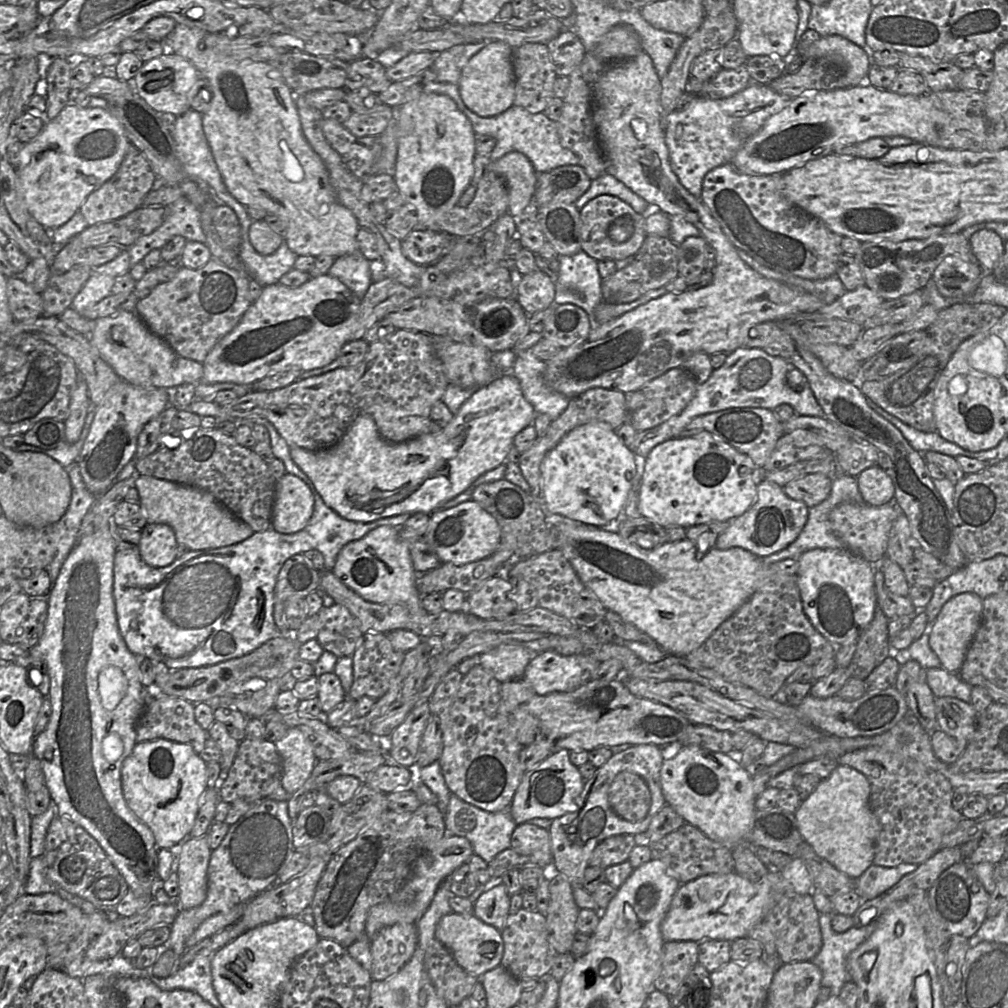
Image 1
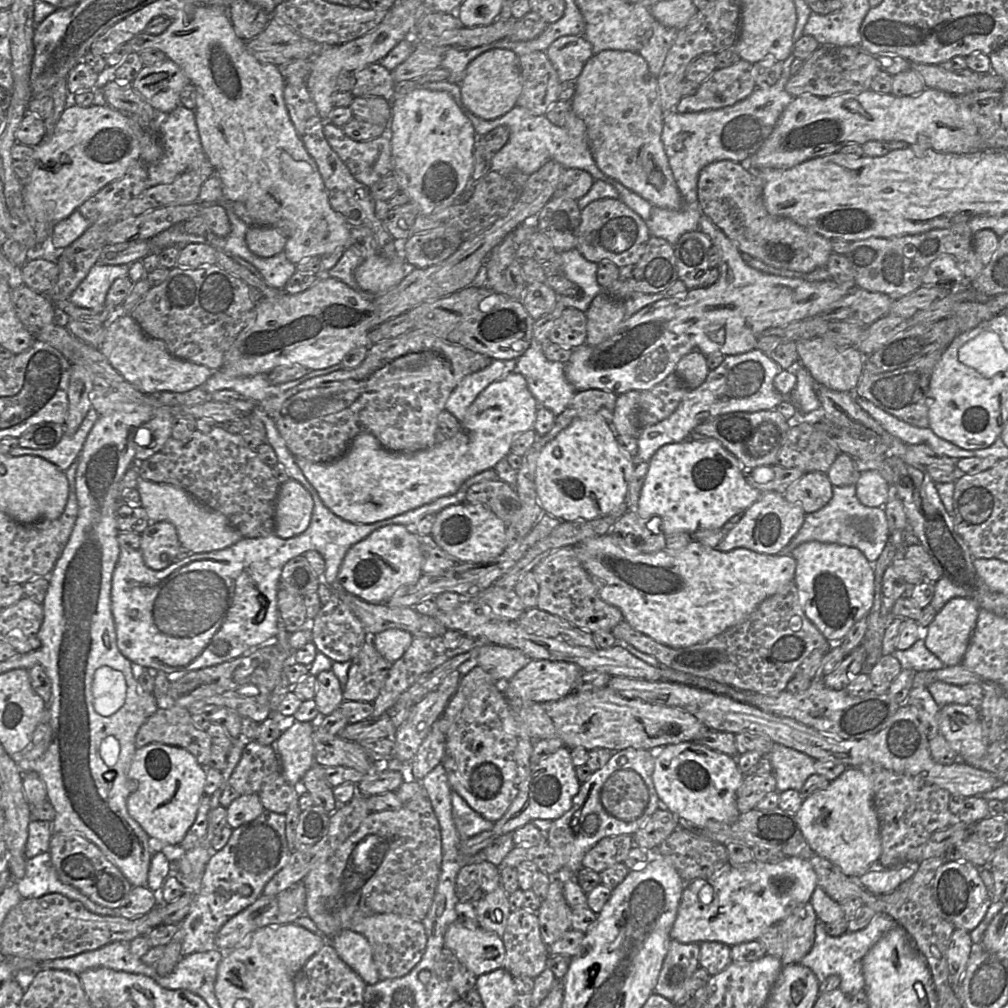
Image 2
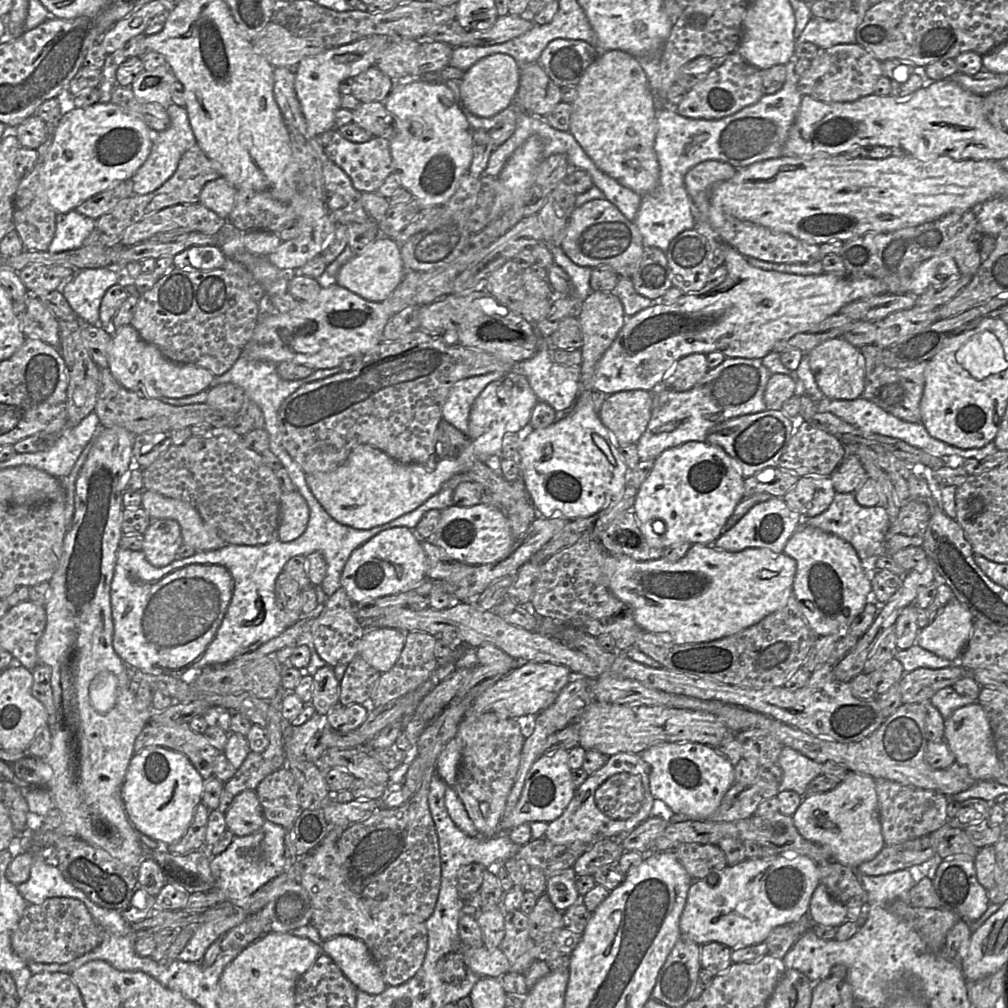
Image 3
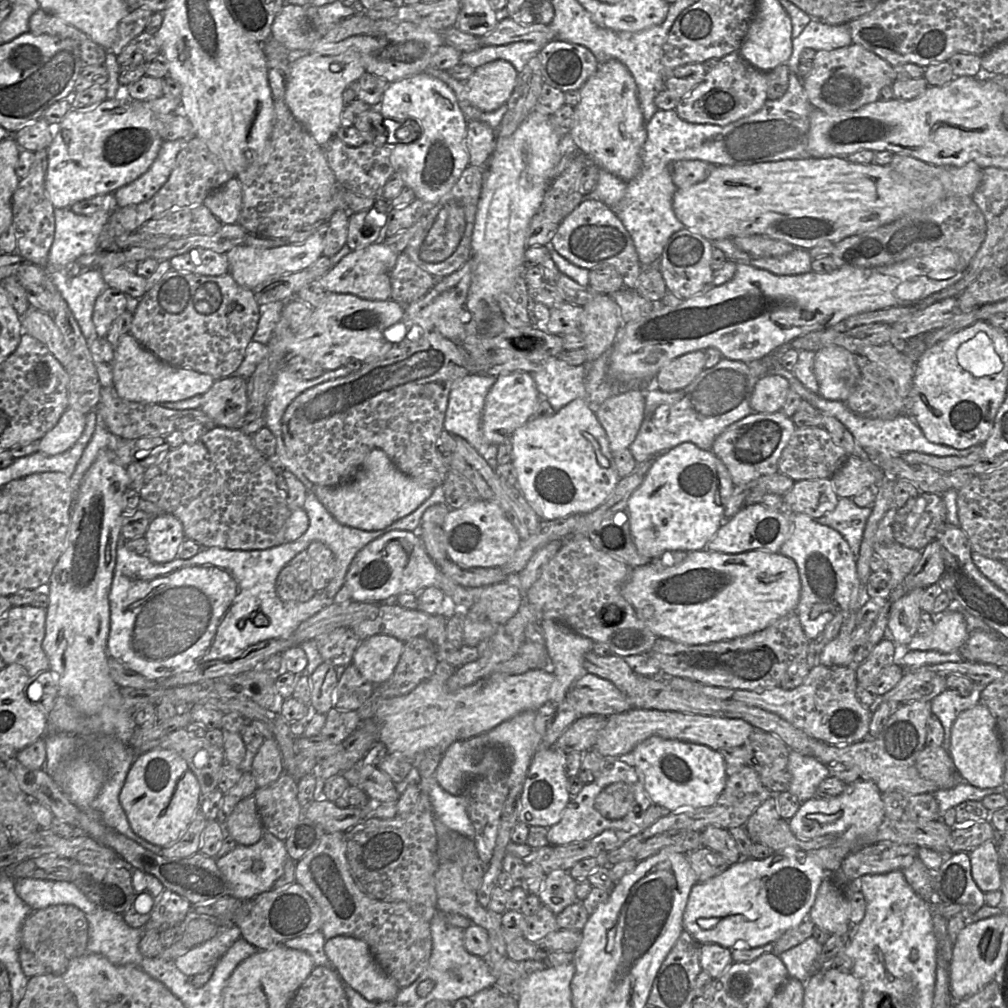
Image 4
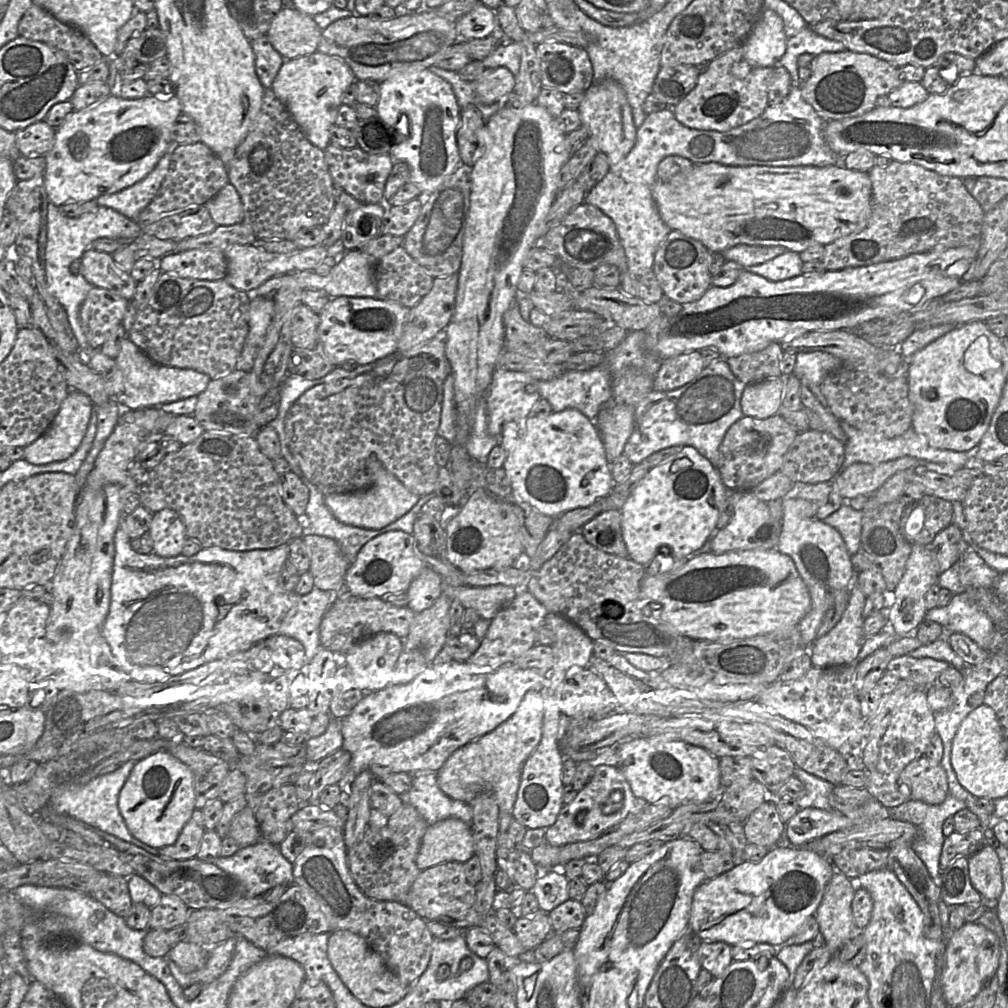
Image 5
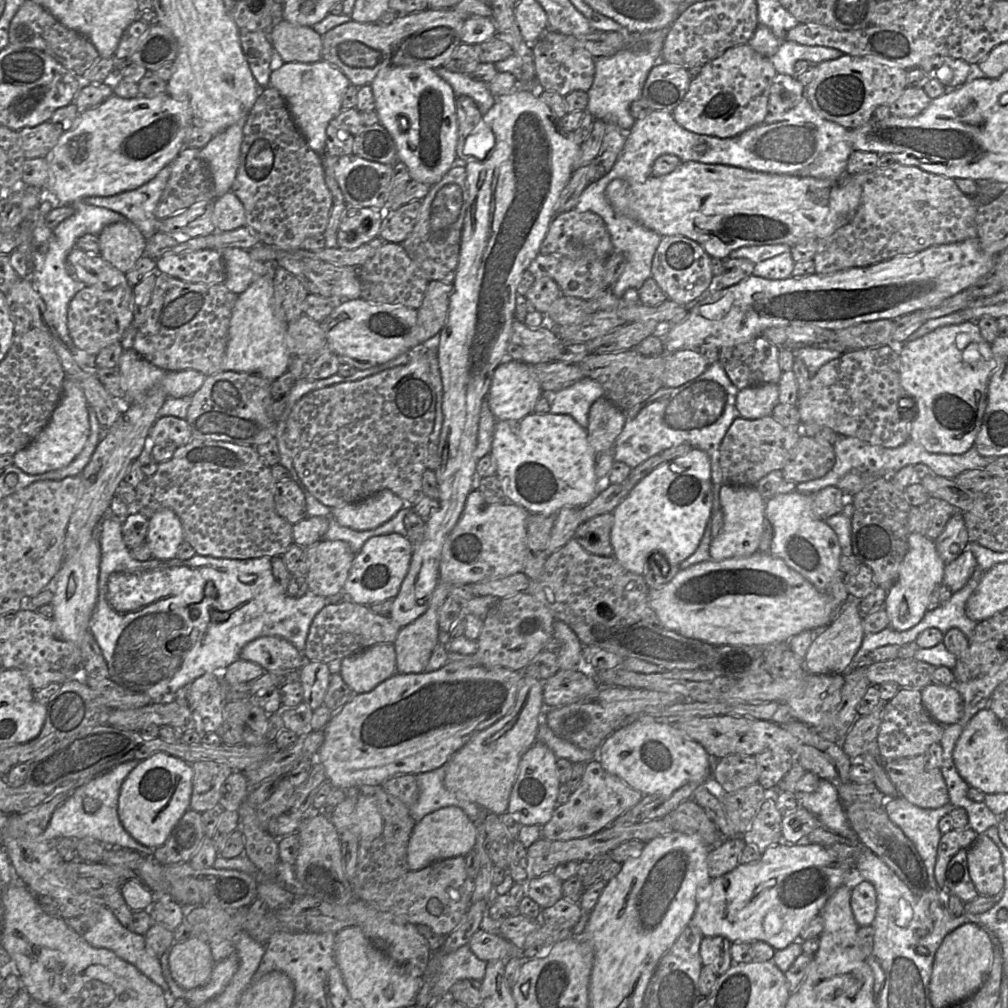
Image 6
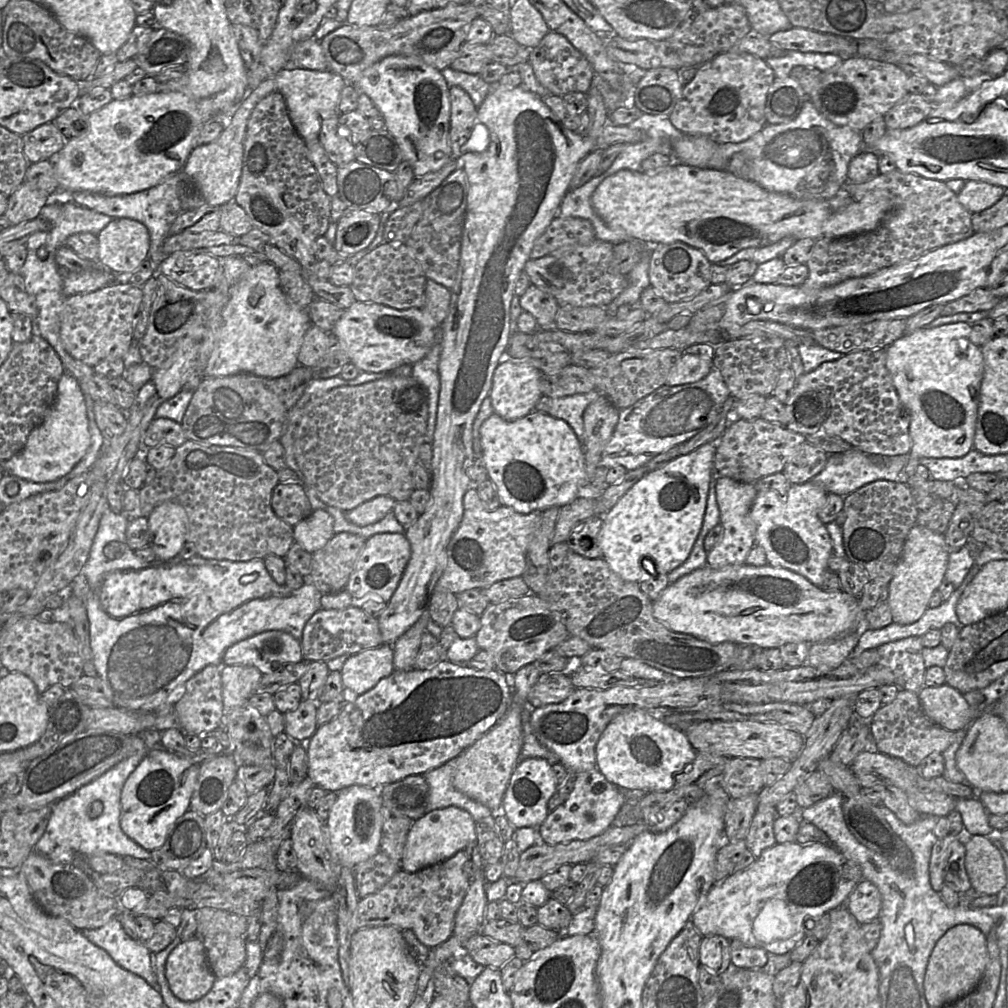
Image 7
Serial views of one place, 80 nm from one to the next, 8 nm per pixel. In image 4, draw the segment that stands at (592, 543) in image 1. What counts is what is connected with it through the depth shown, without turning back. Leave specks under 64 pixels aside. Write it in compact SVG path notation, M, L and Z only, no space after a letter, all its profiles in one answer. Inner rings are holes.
M703 549L689 552L682 563L672 567L656 568L649 563L631 569L622 588L622 595L657 637L688 645L702 645L743 637L765 629L796 610L800 589L801 581L796 563L779 552L752 550L726 554ZM646 606L653 608L653 615L649 618L643 618L642 612Z

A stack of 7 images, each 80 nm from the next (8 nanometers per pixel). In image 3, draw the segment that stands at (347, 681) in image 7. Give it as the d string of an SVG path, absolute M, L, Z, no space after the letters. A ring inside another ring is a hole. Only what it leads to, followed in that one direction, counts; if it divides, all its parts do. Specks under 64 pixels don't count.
M365 627L358 655L381 674L386 673L399 659L407 633L394 628Z

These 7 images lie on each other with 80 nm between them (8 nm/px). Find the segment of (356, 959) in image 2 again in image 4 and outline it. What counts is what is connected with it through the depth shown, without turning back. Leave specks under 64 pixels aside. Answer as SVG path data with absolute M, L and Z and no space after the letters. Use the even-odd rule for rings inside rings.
M335 936L326 940L324 950L331 966L336 970L343 983L349 985L366 1000L385 1002L391 1001L397 996L400 988L379 966L363 940L353 936Z

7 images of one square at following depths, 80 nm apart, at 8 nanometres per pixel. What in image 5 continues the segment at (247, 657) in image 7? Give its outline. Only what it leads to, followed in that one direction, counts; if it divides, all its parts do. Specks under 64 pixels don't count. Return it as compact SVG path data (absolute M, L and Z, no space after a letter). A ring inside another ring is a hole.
M279 635L264 640L270 658L275 664L277 671L295 677L305 664L305 650L303 645L296 639Z

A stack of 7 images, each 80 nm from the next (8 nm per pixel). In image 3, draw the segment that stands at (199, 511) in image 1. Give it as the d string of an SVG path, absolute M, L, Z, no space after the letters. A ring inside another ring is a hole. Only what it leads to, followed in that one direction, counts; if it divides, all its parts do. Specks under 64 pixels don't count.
M143 490L141 507L151 521L175 520L181 528L183 543L193 547L197 552L217 550L230 545L187 502L165 497L154 491Z

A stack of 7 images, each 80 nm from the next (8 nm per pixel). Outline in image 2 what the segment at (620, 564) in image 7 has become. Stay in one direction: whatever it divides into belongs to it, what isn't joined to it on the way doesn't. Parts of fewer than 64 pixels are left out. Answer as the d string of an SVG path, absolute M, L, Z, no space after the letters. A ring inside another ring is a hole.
M686 439L678 443L669 443L660 447L648 461L649 468L645 477L636 514L645 520L658 516L661 520L662 533L669 535L685 532L692 535L698 530L721 528L737 514L743 514L762 495L747 482L741 462L716 439Z

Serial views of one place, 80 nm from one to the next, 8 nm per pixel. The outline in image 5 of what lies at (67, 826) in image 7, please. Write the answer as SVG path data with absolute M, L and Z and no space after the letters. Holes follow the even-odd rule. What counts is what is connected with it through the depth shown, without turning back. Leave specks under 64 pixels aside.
M130 760L116 770L91 779L86 784L76 783L77 773L71 773L69 778L58 784L49 800L49 807L57 814L69 815L103 832L129 842L152 855L158 855L159 849L148 846L136 839L128 830L118 808L118 796L136 761Z

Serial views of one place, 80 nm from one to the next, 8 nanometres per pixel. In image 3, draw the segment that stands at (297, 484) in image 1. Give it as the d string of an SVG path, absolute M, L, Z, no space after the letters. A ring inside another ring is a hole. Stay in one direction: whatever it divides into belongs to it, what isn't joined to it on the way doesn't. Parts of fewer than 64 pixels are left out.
M298 492L282 493L278 539L291 542L307 529L310 510L304 497Z

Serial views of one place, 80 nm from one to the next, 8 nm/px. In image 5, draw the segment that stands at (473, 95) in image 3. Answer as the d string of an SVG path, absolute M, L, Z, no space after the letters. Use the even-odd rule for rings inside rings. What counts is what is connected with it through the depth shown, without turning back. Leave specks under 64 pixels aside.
M505 67L486 68L474 82L474 90L479 102L493 104L505 100L514 88L516 77Z

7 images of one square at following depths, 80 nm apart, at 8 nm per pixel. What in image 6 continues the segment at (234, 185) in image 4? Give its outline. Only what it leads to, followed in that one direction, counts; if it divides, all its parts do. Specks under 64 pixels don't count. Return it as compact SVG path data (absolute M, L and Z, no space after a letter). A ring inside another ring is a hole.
M232 190L216 197L212 206L217 231L231 231L246 225L244 205Z

